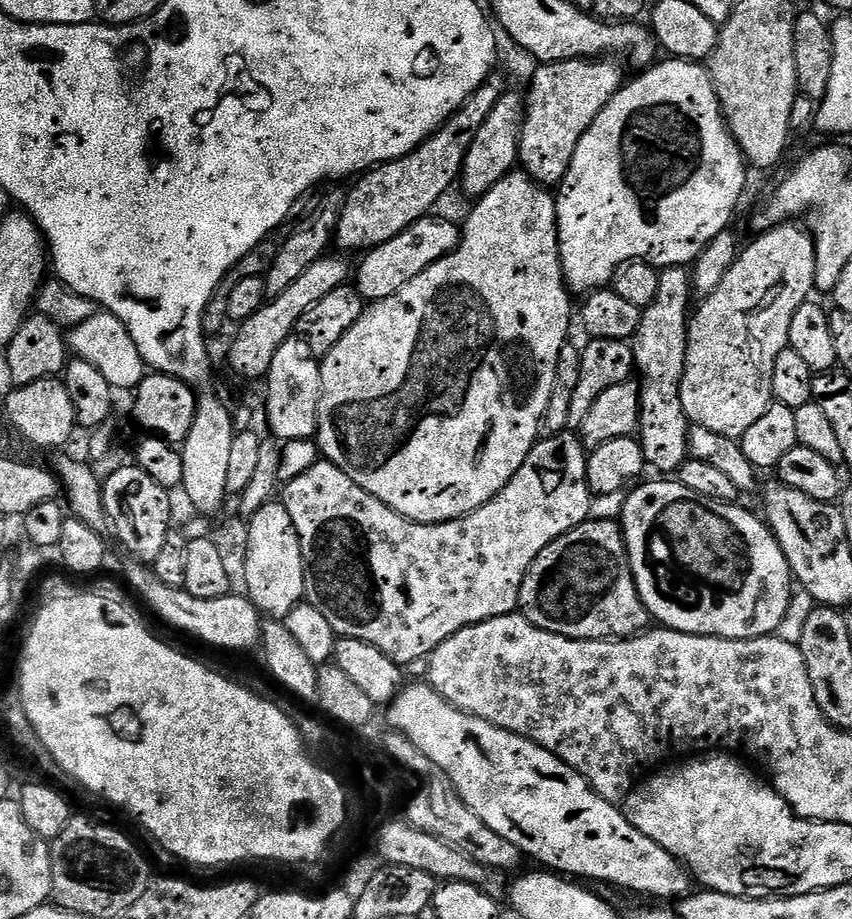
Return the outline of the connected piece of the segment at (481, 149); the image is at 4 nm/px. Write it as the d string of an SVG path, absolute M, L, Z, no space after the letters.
M512 90L505 91L503 98L490 110L490 118L470 145L470 154L466 154L464 170L460 174L459 183L464 184L464 192L471 198L479 198L487 194L507 172L517 167L520 154L520 136L524 133L524 117L526 115L526 100Z

